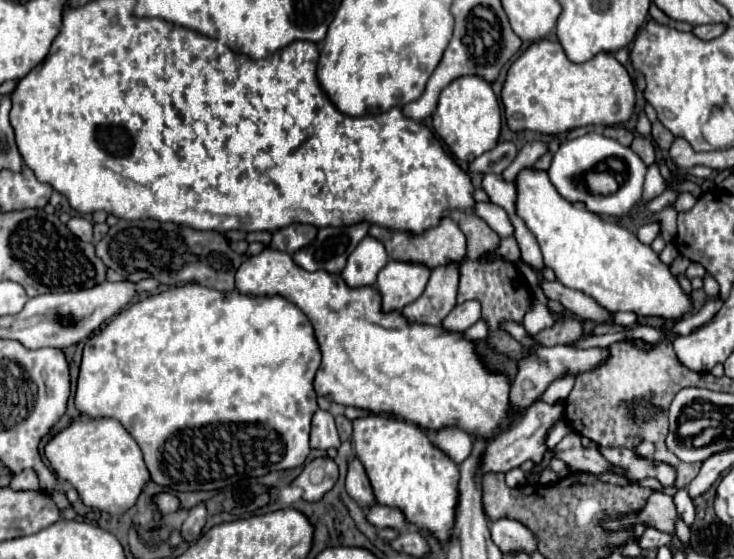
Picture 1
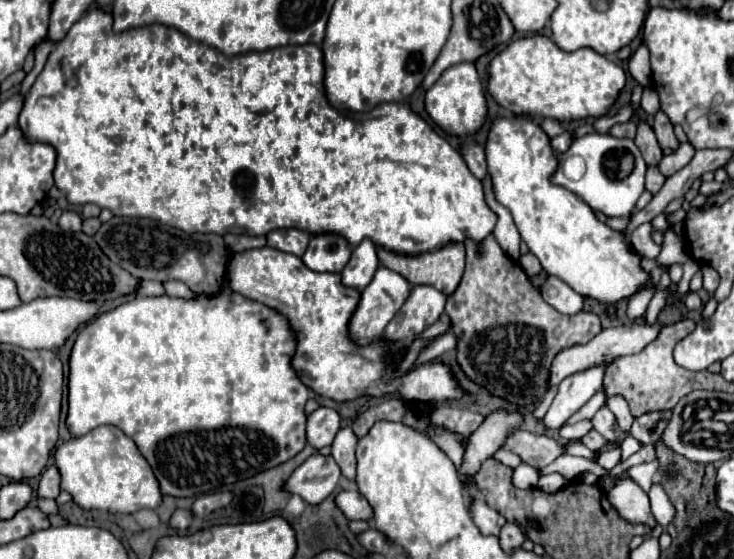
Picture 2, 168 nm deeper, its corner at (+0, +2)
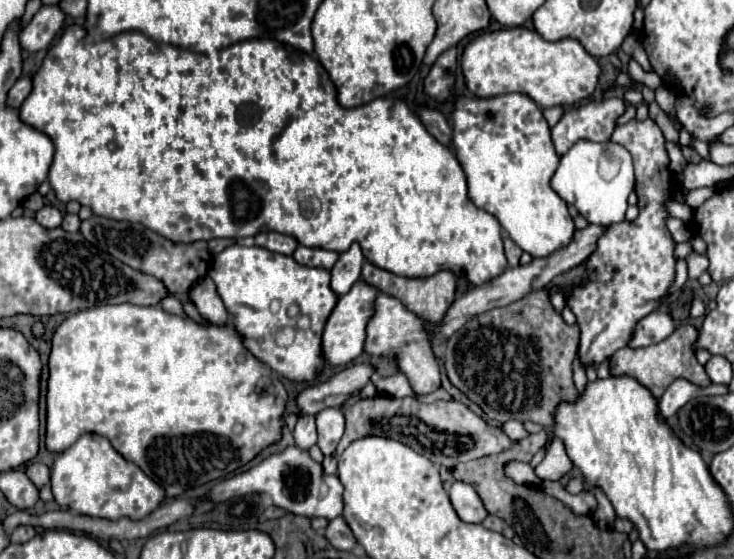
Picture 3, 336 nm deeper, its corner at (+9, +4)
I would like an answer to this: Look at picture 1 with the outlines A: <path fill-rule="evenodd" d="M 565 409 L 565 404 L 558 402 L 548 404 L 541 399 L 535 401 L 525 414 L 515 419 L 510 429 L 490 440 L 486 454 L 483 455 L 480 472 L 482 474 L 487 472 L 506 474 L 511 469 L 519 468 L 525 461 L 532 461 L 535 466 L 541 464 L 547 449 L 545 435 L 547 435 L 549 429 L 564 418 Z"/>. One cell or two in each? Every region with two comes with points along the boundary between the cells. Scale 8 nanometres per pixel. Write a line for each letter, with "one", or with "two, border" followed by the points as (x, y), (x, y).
A: one

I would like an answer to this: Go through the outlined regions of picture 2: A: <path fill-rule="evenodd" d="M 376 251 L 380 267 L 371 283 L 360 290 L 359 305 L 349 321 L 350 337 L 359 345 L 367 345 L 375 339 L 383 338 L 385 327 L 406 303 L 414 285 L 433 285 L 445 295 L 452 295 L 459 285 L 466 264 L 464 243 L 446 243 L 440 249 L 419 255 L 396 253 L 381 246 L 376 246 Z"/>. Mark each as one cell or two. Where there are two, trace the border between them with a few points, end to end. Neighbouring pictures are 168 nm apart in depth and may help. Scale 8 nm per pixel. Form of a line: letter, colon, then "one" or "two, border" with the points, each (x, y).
A: two, border (380, 264), (398, 271), (413, 286)

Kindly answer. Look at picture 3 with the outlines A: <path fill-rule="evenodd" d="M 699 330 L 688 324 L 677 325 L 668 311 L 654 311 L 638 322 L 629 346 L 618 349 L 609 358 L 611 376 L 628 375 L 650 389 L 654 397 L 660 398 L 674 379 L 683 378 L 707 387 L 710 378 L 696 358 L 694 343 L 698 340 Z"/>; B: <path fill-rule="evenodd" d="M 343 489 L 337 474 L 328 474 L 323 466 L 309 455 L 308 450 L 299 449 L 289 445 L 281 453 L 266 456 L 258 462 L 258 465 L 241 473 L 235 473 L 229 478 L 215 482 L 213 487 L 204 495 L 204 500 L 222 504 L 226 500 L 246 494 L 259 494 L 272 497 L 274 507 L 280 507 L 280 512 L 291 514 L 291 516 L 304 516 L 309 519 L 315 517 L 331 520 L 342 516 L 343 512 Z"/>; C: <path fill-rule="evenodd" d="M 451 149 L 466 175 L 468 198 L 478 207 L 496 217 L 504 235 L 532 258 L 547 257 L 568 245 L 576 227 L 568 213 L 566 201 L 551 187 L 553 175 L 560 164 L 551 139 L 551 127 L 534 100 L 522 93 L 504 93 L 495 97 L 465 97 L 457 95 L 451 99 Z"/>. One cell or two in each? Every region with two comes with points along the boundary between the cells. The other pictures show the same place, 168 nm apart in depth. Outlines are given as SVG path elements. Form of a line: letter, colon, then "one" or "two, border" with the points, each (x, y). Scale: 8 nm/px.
A: two, border (678, 325), (661, 341), (645, 346), (629, 346)
B: one
C: one

